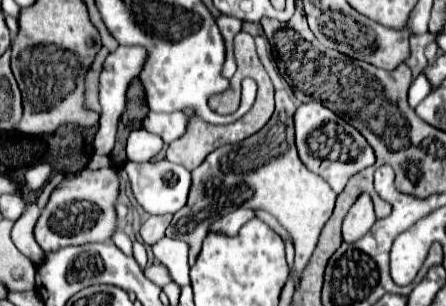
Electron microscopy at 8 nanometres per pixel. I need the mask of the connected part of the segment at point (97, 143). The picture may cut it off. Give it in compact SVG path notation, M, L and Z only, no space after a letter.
M118 46L114 52L106 56L100 72L100 86L98 86L98 100L102 110L100 110L100 124L94 138L92 156L94 154L108 156L108 162L111 162L109 156L116 140L116 126L126 108L126 90L128 90L128 84L140 74L142 66L144 66L144 48L140 46Z

